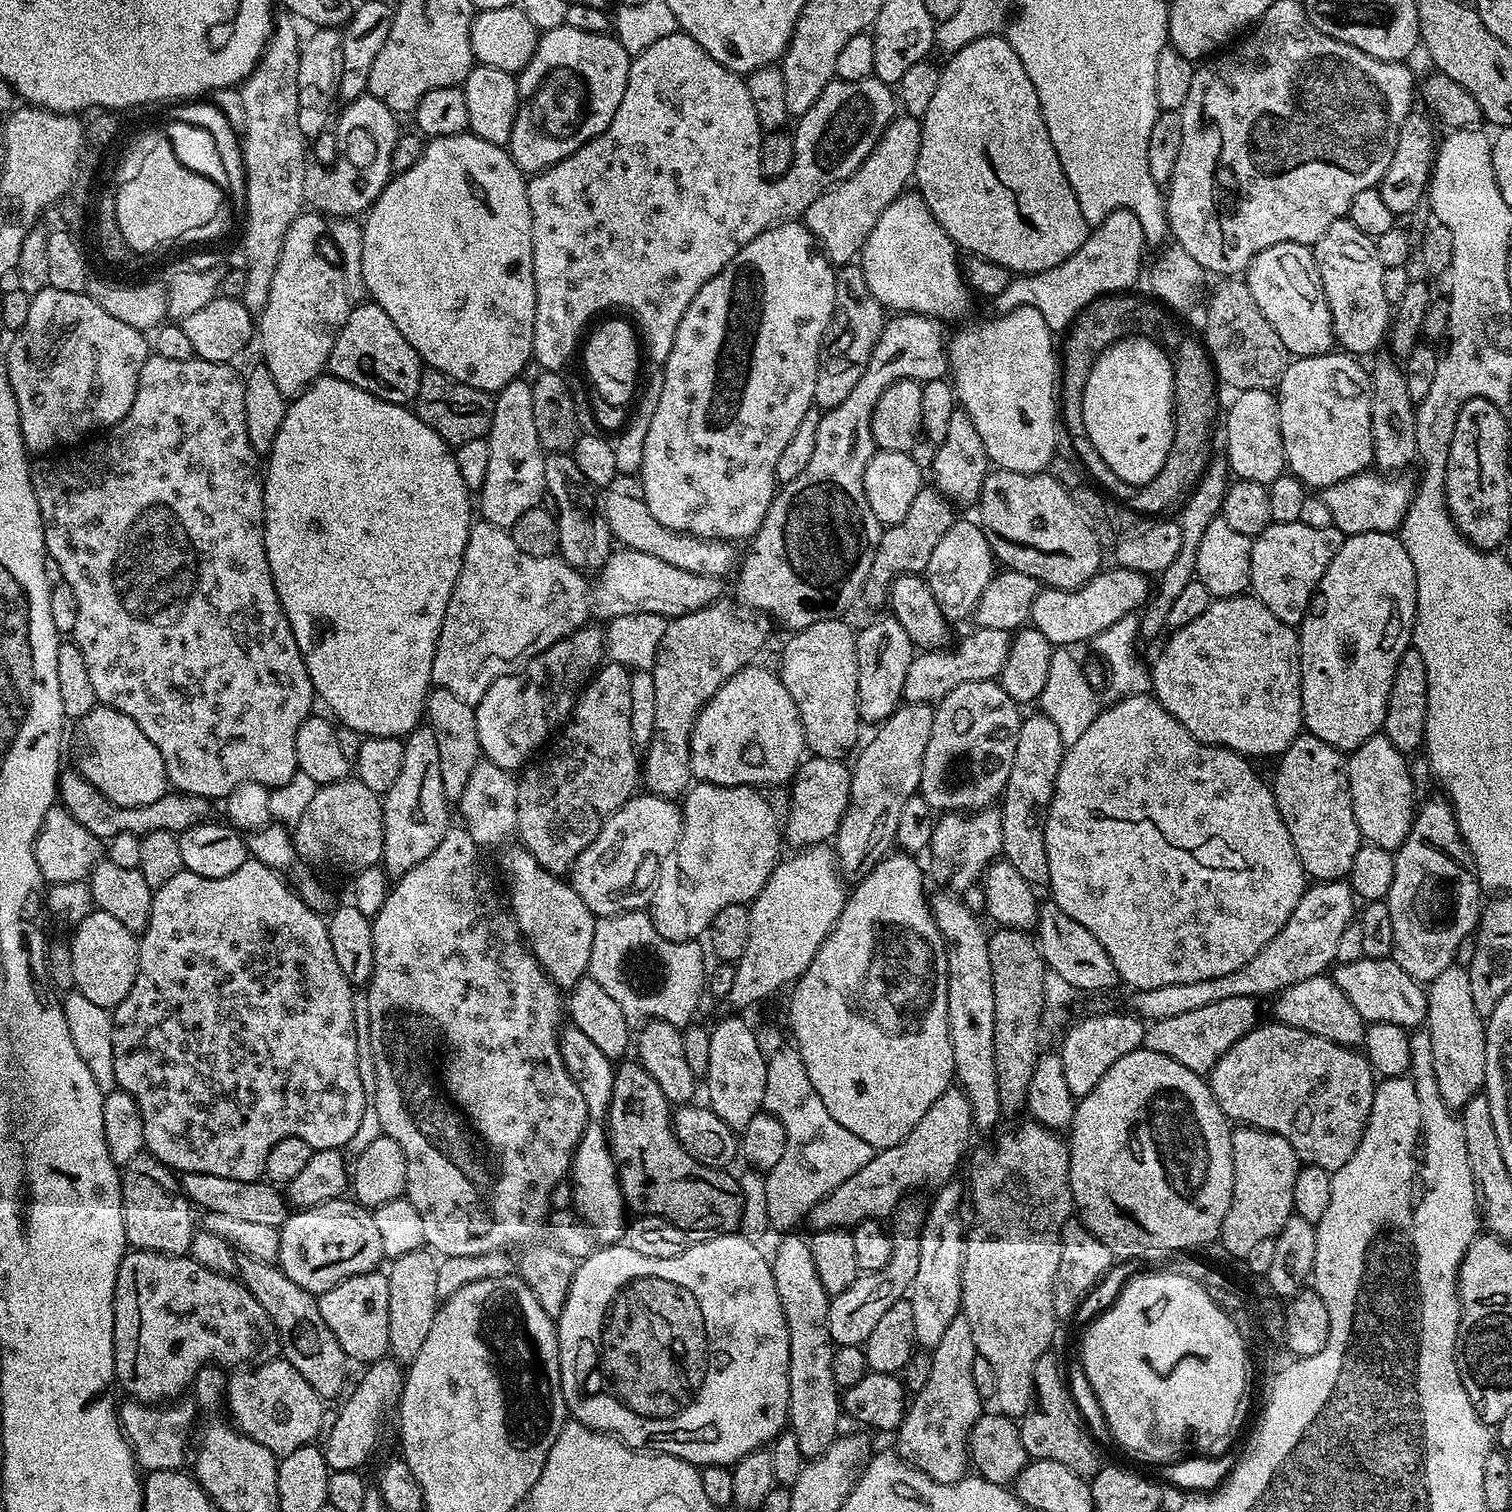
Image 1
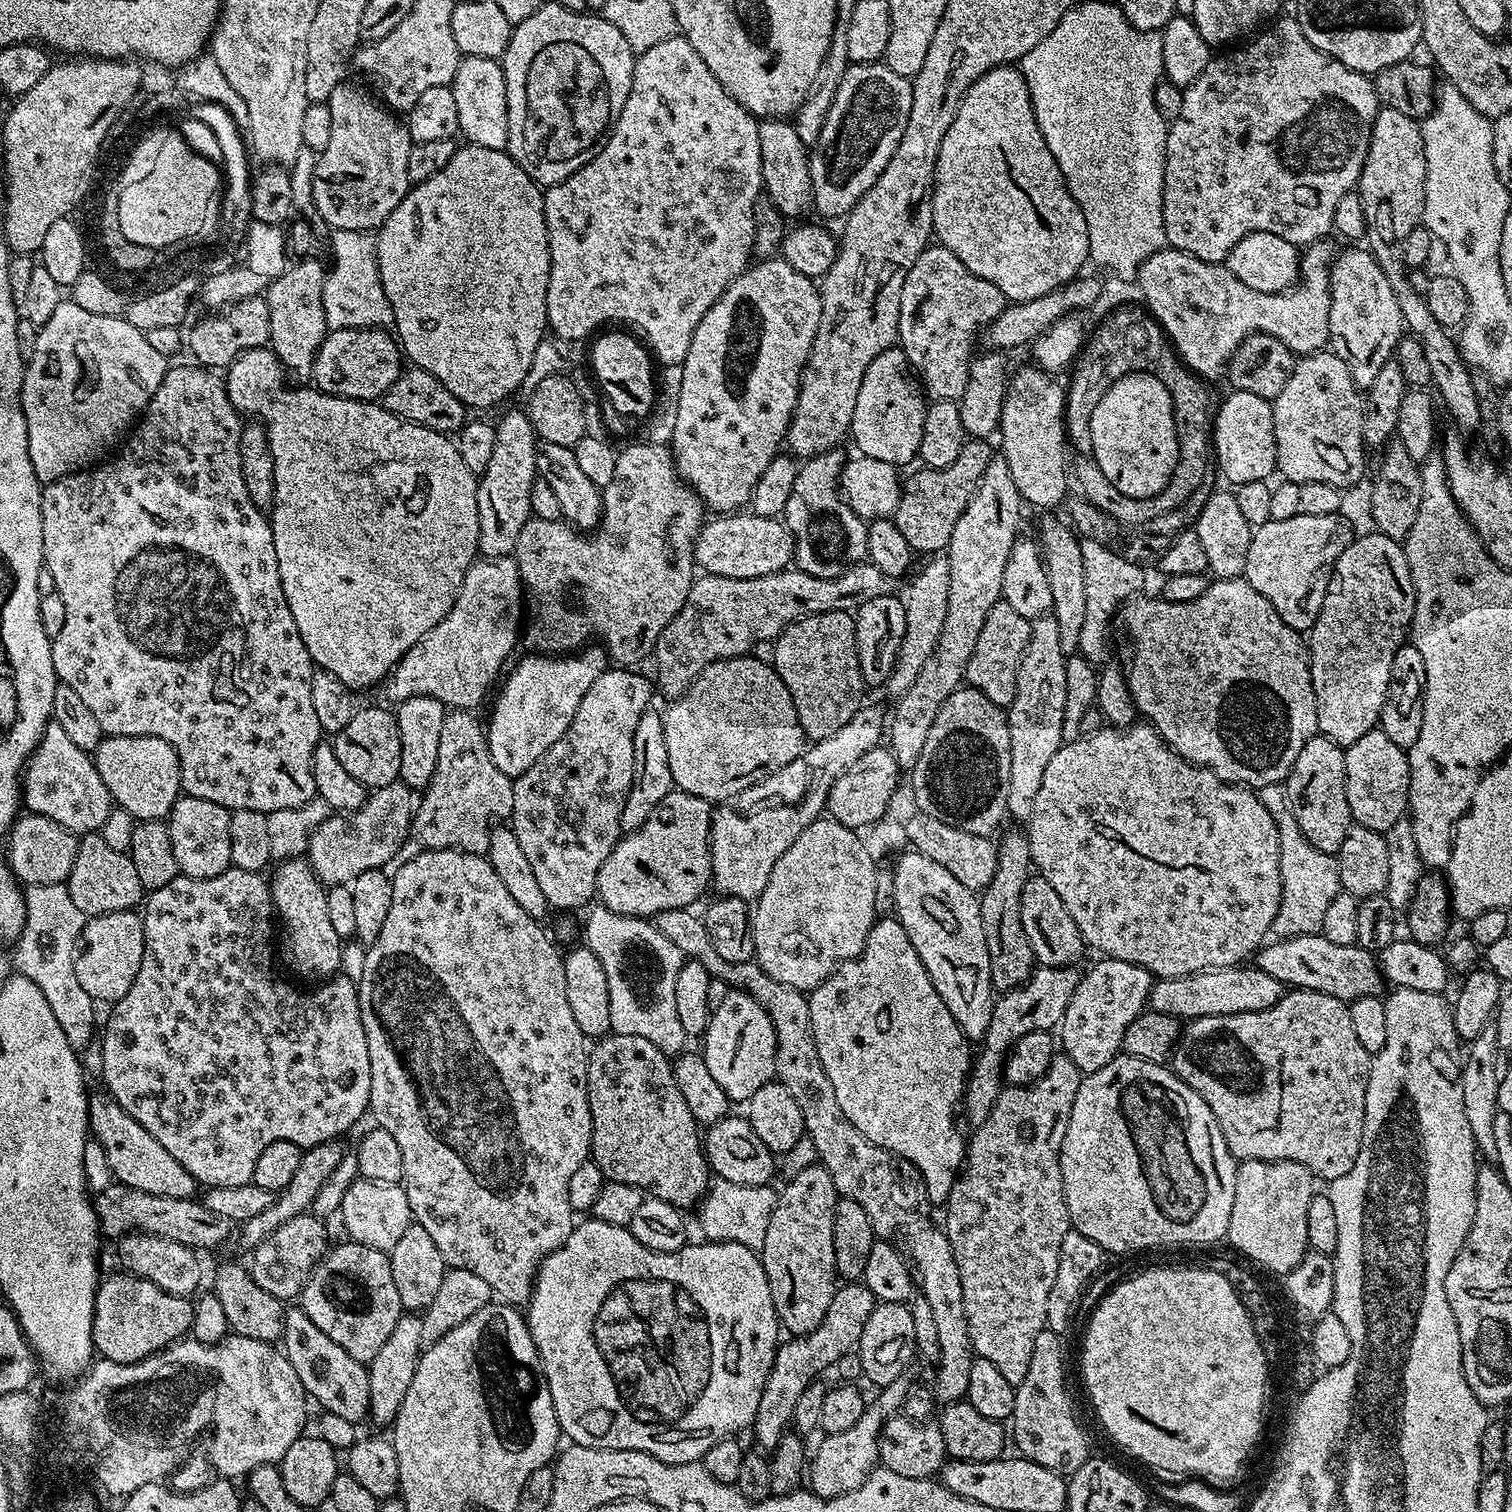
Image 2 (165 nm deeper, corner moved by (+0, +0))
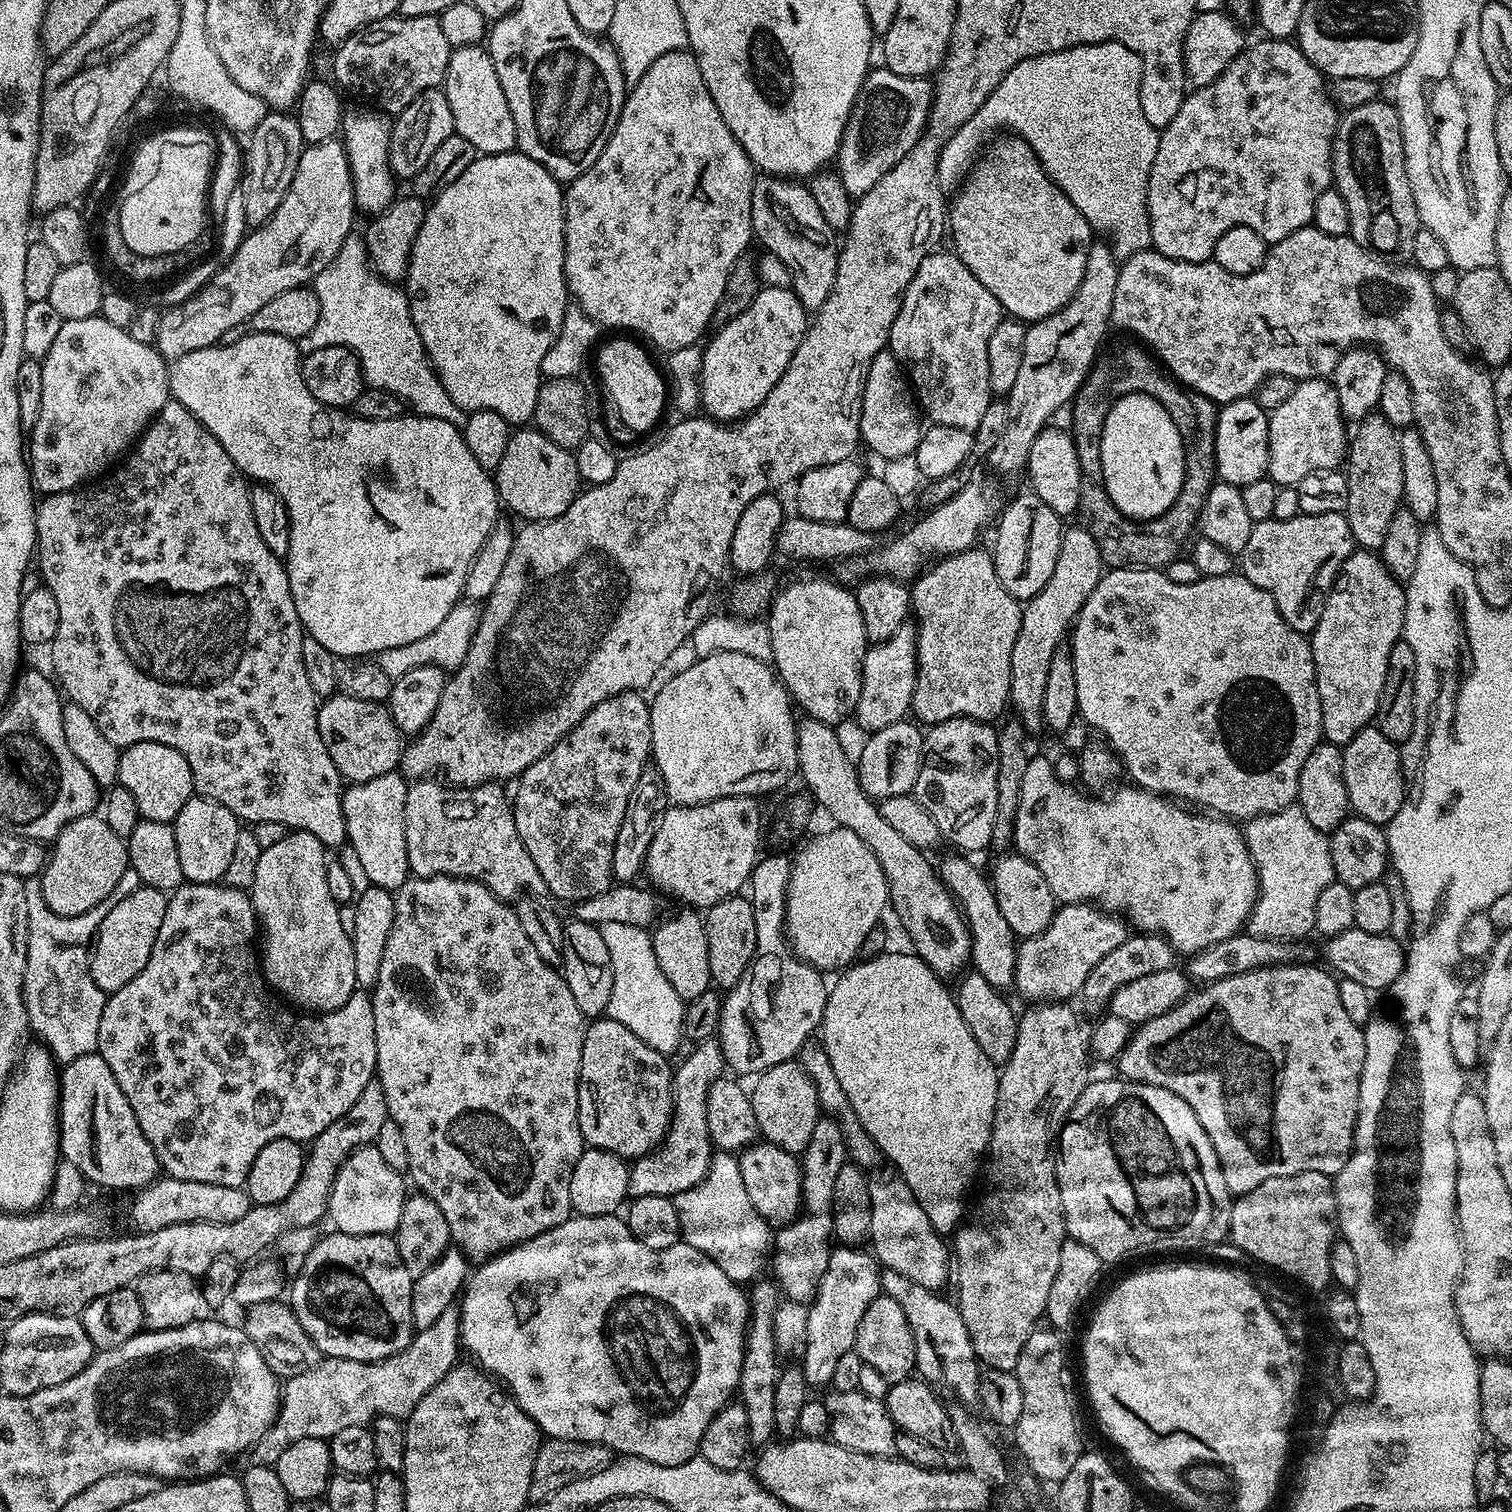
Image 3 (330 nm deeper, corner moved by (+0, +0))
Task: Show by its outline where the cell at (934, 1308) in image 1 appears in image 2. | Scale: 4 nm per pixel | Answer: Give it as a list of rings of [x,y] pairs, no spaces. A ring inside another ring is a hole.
[[[903,1375],[898,1377],[894,1382],[883,1385],[879,1389],[880,1392],[876,1397],[871,1397],[870,1403],[865,1407],[862,1418],[858,1418],[858,1422],[854,1422],[854,1426],[850,1426],[850,1430],[842,1430],[838,1434],[827,1434],[823,1437],[824,1441],[816,1448],[816,1453],[811,1453],[810,1459],[806,1464],[806,1484],[807,1487],[816,1496],[820,1496],[823,1500],[828,1500],[831,1496],[841,1496],[847,1492],[858,1490],[868,1480],[868,1475],[875,1472],[878,1467],[880,1458],[880,1436],[884,1433],[885,1420],[897,1415],[898,1410],[903,1406],[903,1402],[907,1399],[910,1385],[908,1385],[909,1377]]]

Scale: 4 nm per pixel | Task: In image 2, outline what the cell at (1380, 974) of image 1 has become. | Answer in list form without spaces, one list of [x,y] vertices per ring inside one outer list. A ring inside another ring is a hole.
[[[1323,934],[1273,939],[1255,953],[1254,964],[1282,985],[1318,990],[1345,1002],[1380,996],[1386,988],[1381,961],[1373,953],[1356,944],[1338,946]]]

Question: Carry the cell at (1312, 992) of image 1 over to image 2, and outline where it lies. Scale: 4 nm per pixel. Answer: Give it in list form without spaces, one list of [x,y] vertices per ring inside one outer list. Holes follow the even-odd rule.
[[[1255,966],[1211,968],[1182,978],[1157,979],[1152,985],[1152,993],[1148,995],[1148,1008],[1158,1014],[1170,1014],[1181,1022],[1191,1022],[1207,1016],[1270,1010],[1285,991],[1285,985],[1280,984],[1278,978],[1270,978],[1266,970]]]

